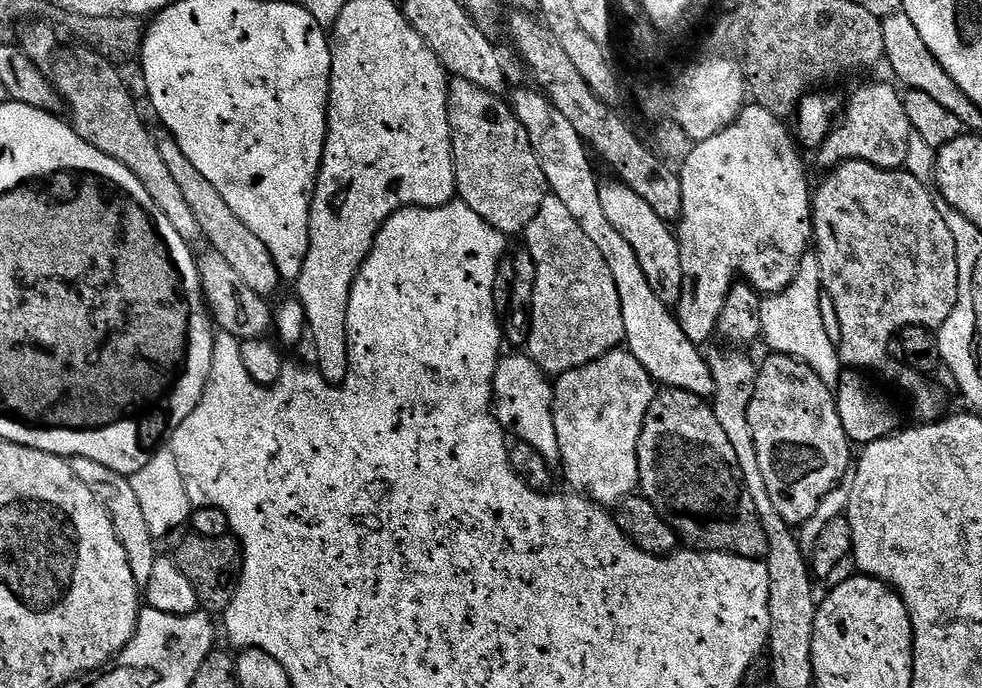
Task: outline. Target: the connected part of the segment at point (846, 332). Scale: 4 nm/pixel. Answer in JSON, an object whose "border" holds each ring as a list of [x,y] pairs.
{"border":[[[851,160],[831,169],[825,176],[828,177],[817,188],[816,185],[814,188],[812,234],[814,255],[818,262],[818,274],[820,275],[820,287],[823,295],[829,296],[834,301],[834,311],[838,314],[838,326],[842,326],[842,338],[838,345],[840,363],[852,370],[880,368],[889,363],[887,344],[901,330],[910,326],[939,330],[946,322],[946,318],[950,318],[950,314],[954,314],[954,306],[958,302],[958,250],[954,246],[954,234],[950,234],[950,226],[946,226],[946,218],[942,218],[940,204],[933,189],[925,181],[911,176],[907,170],[879,168],[865,160]]]}

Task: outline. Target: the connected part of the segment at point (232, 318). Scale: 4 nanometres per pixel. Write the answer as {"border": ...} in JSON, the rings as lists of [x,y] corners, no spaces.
{"border":[[[211,250],[199,253],[196,261],[200,275],[200,288],[204,291],[204,303],[220,332],[230,334],[235,340],[258,340],[267,337],[274,328],[274,308],[265,297],[254,294],[246,281],[230,267],[222,254]]]}

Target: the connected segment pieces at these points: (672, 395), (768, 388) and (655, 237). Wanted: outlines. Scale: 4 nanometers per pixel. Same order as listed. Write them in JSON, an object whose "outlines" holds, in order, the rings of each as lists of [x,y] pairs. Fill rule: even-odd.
{"outlines":[[[[677,388],[657,391],[638,438],[638,478],[639,495],[645,496],[665,517],[689,516],[712,528],[712,532],[704,536],[703,551],[728,552],[731,556],[751,560],[764,560],[767,557],[768,535],[766,530],[762,530],[758,510],[754,510],[750,490],[746,490],[746,482],[742,482],[738,454],[734,454],[734,449],[730,447],[722,425],[718,423],[718,418],[714,418],[714,410],[707,399]]],[[[768,354],[756,374],[748,417],[770,502],[787,524],[802,525],[826,494],[849,475],[854,460],[853,445],[842,430],[842,418],[838,418],[833,389],[810,366],[789,356]]],[[[605,179],[600,186],[600,197],[606,218],[613,224],[614,230],[630,242],[631,249],[638,256],[638,263],[646,274],[646,282],[650,282],[650,290],[658,294],[664,304],[675,306],[682,298],[682,262],[680,261],[680,241],[677,233],[670,229],[669,221],[658,218],[634,190],[615,179]]]]}

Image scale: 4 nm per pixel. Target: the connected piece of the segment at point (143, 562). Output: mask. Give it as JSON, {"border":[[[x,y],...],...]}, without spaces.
{"border":[[[74,456],[71,457],[70,463],[74,474],[78,474],[82,482],[86,482],[89,490],[100,500],[100,505],[107,510],[114,526],[114,534],[118,534],[118,542],[122,542],[126,550],[126,562],[130,562],[130,574],[134,574],[137,584],[147,586],[158,555],[156,549],[158,540],[150,534],[150,529],[146,526],[146,518],[142,515],[142,506],[138,503],[138,497],[134,495],[131,479],[110,470],[110,466],[102,466],[102,462],[93,462],[91,458]]]}

